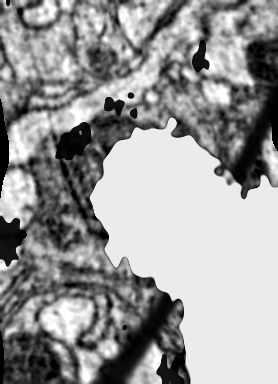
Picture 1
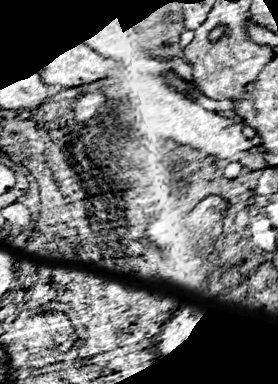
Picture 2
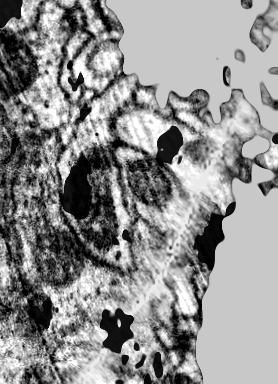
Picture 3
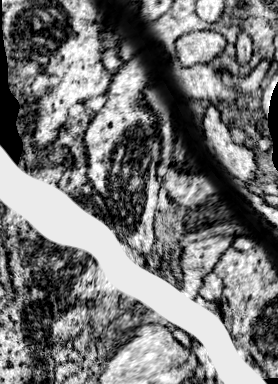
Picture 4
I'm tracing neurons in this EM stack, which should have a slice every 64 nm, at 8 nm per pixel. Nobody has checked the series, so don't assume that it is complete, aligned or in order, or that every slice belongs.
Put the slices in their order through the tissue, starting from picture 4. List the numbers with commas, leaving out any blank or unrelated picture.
4, 3, 2, 1

